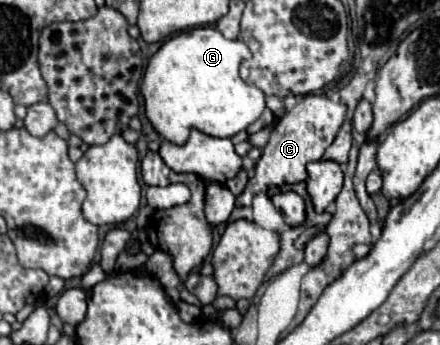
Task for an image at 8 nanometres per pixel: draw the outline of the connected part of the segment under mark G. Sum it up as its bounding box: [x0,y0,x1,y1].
[141,26,265,144]

